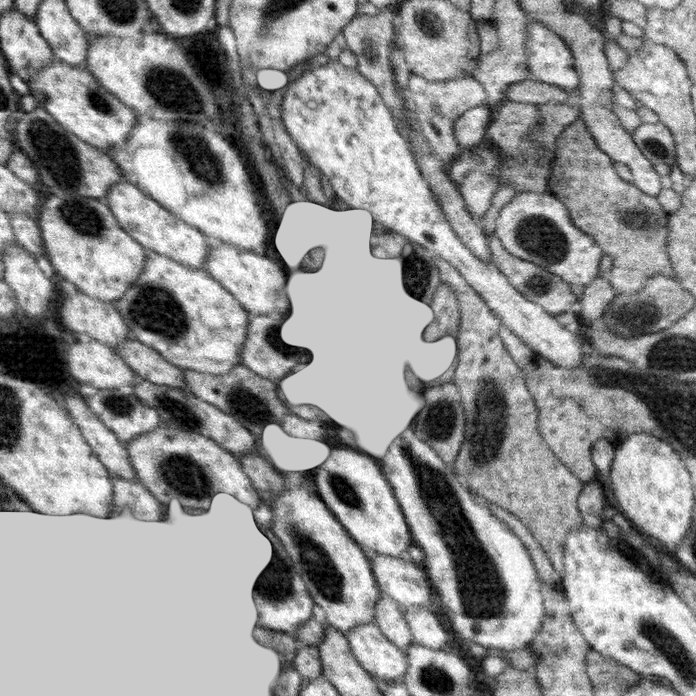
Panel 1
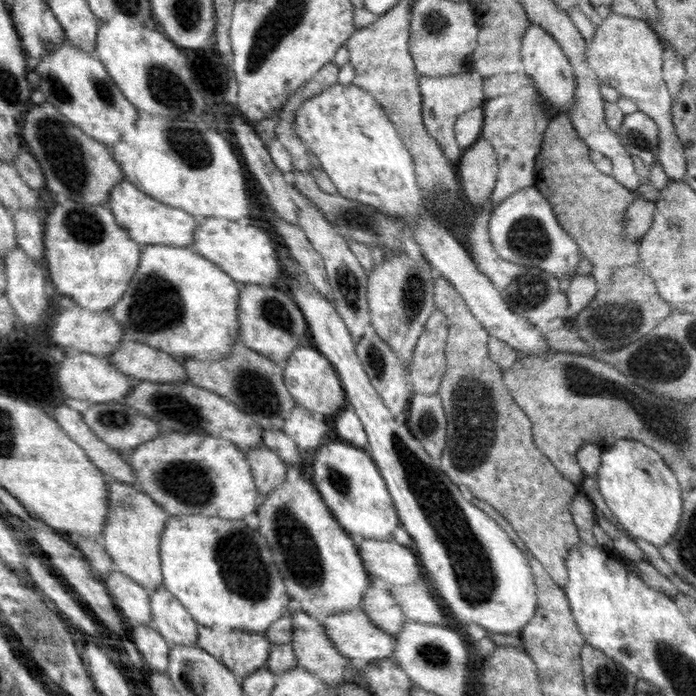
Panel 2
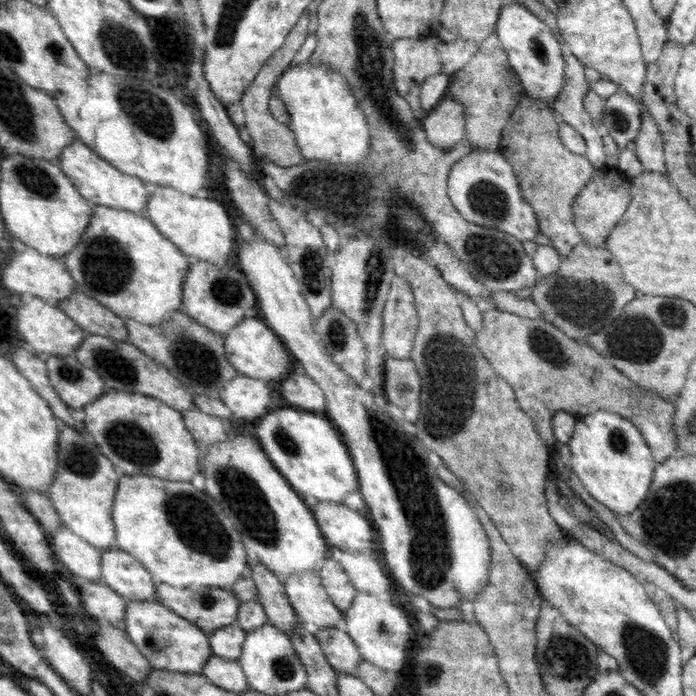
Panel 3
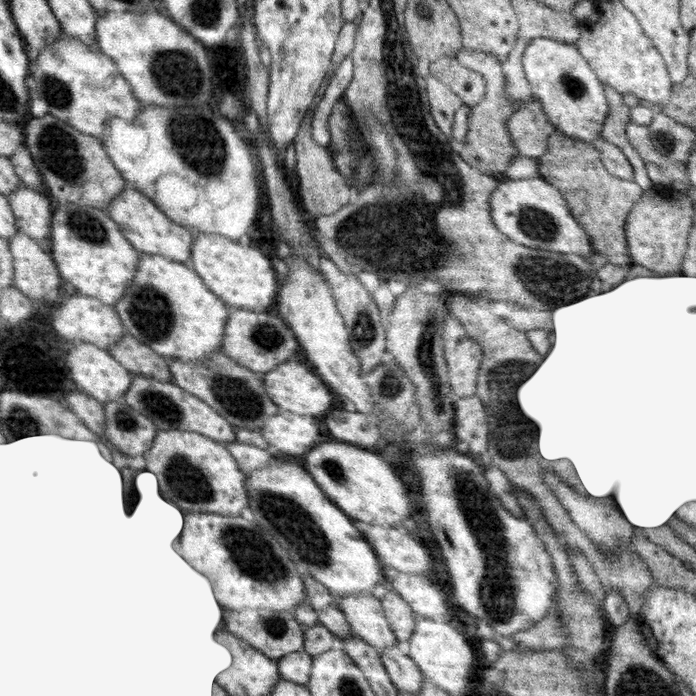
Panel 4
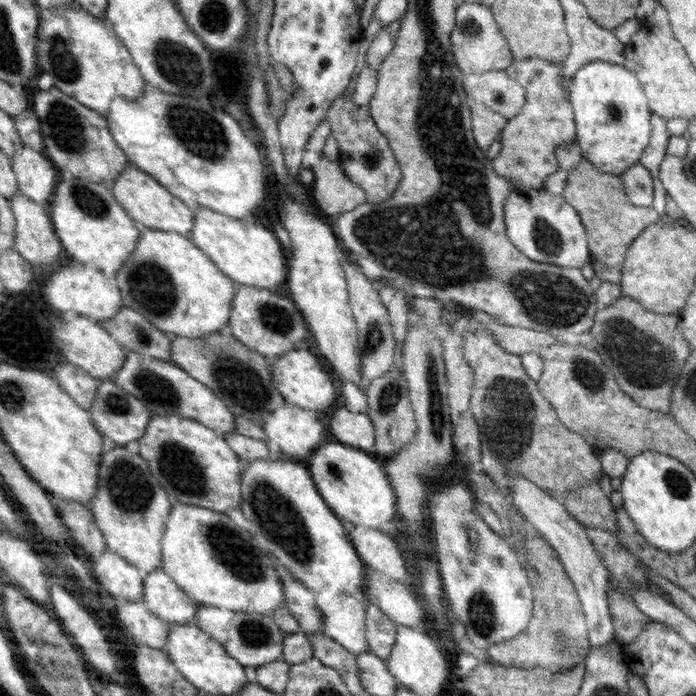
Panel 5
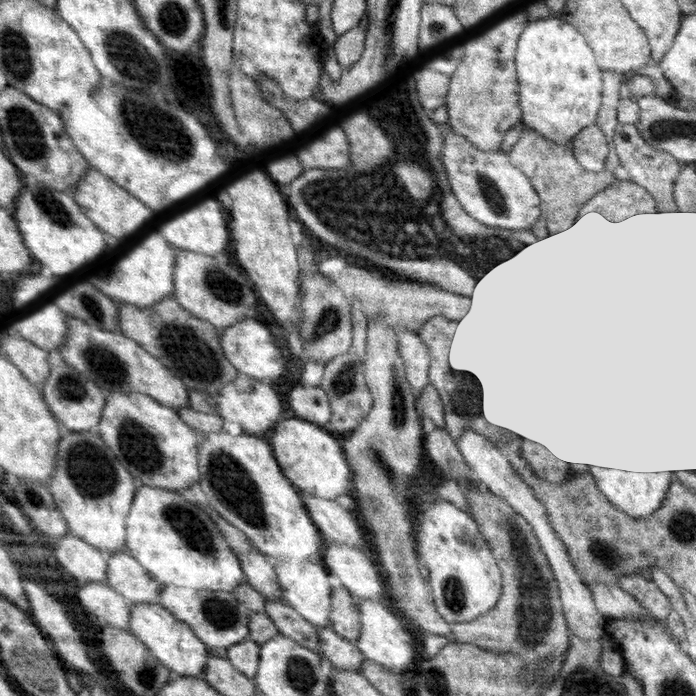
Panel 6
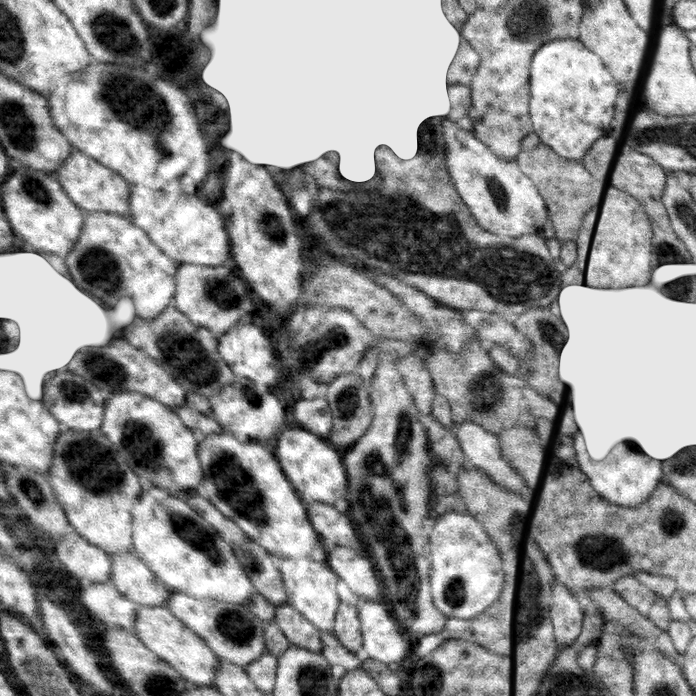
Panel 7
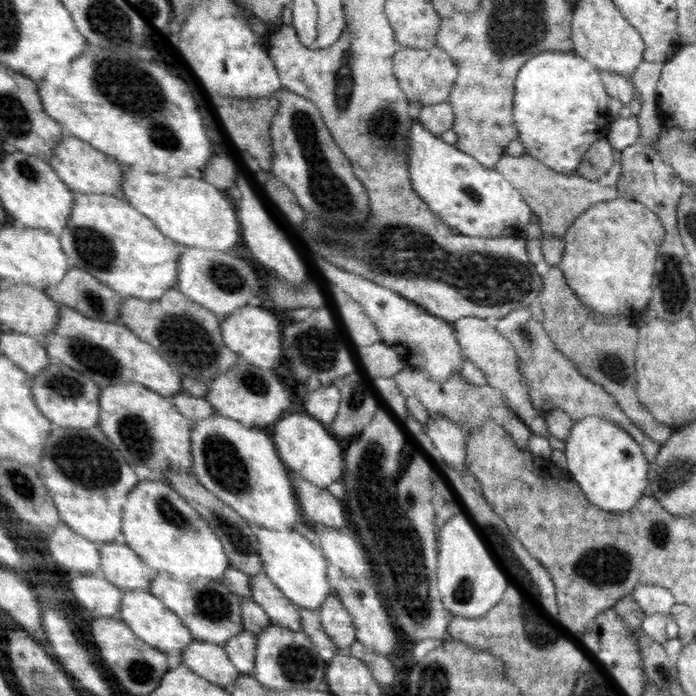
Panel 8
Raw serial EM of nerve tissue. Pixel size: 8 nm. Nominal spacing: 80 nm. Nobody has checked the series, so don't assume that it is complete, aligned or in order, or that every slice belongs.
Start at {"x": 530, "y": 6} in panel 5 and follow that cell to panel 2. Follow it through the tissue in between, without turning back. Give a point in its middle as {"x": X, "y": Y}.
{"x": 502, "y": 23}

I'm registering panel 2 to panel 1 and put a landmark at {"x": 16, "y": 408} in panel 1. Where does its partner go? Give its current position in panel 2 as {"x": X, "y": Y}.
{"x": 18, "y": 430}

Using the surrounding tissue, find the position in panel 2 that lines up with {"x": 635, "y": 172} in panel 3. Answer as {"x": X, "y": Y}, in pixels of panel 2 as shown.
{"x": 662, "y": 190}

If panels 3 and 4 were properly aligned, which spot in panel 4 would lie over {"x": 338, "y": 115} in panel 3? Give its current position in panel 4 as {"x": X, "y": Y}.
{"x": 382, "y": 148}

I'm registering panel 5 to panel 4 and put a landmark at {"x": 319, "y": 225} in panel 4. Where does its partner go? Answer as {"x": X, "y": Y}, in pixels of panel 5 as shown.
{"x": 338, "y": 220}

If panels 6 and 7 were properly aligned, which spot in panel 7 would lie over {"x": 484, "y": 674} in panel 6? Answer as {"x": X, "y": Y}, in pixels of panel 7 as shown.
{"x": 488, "y": 669}

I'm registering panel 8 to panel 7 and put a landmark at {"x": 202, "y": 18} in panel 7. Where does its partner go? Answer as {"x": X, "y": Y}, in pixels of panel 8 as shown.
{"x": 190, "y": 31}

